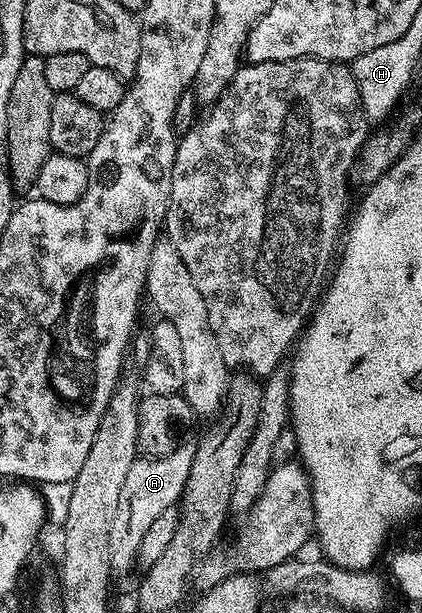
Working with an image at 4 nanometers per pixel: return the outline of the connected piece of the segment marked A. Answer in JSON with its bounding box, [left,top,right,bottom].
[109,445,194,576]

